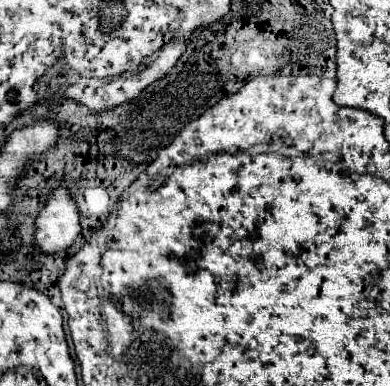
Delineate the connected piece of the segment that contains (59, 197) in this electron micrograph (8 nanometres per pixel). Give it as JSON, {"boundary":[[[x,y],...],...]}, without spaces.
{"boundary":[[[66,185],[50,191],[34,221],[34,247],[42,255],[54,255],[72,247],[80,235],[80,211]]]}

